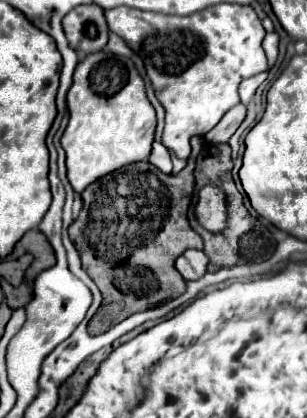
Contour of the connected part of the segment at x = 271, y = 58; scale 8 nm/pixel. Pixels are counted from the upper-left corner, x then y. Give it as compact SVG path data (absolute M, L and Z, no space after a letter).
M276 32L266 33L262 47L265 51L266 58L268 59L268 64L272 66L275 64L278 54L279 54L279 36Z

